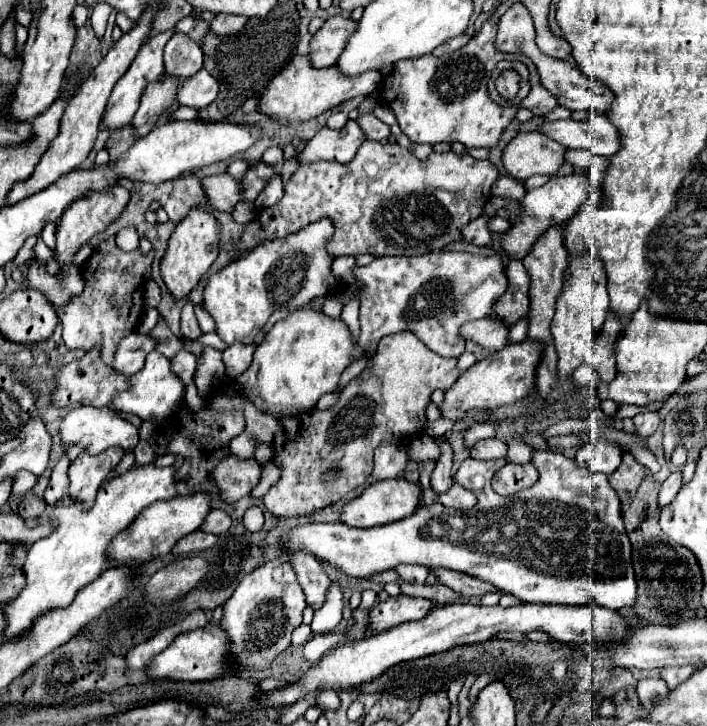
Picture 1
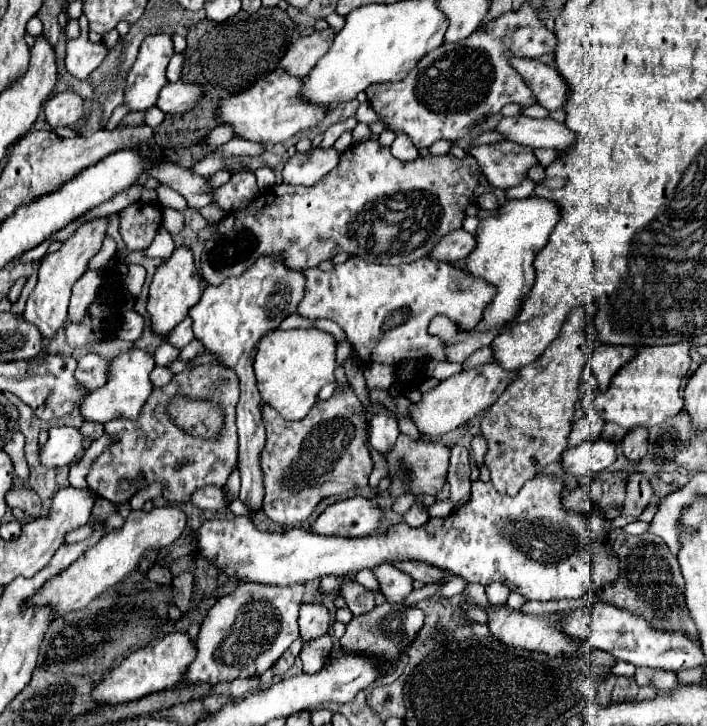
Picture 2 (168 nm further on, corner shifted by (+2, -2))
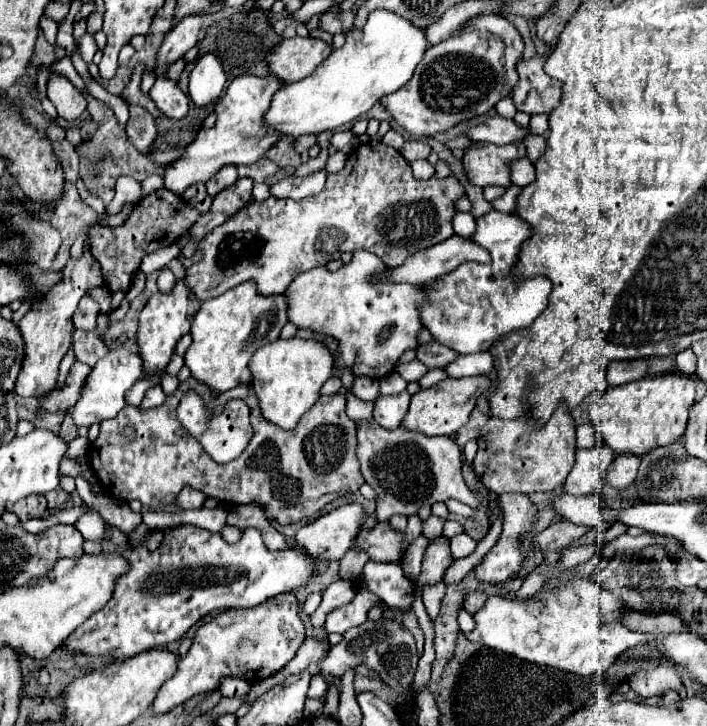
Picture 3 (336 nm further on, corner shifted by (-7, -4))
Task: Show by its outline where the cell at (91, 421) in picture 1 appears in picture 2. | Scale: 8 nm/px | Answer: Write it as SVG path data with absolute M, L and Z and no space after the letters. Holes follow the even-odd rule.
M54 427L44 445L38 447L40 465L46 469L58 469L70 465L82 449L82 433L74 427Z

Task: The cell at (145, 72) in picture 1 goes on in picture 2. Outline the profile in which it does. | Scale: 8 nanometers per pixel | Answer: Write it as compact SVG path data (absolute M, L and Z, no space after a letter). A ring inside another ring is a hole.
M150 35L144 39L140 53L128 73L126 103L134 111L146 111L156 105L158 91L168 83L166 65L174 55L174 43L170 35Z

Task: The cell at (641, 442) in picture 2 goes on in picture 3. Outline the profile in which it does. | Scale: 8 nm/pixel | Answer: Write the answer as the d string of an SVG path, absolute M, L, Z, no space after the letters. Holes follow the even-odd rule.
M617 455L615 463L611 463L611 471L607 471L605 479L617 489L625 489L627 485L631 485L635 481L639 463L641 463L639 455Z

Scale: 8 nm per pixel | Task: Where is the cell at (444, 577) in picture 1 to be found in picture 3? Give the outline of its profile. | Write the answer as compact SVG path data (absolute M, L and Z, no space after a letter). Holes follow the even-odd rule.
M379 523L373 531L361 531L357 543L363 545L373 561L401 563L401 545L405 545L405 533L393 529L389 523Z

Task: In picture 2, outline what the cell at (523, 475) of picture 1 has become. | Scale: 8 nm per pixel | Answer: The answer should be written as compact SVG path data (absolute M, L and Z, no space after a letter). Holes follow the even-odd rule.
M594 305L576 307L570 313L560 337L556 337L546 351L532 361L532 365L518 369L518 377L482 415L480 431L488 443L484 465L490 469L490 481L498 493L516 495L522 485L540 475L546 465L560 461L564 449L568 447L574 405L578 401L580 373L594 349L594 313Z

